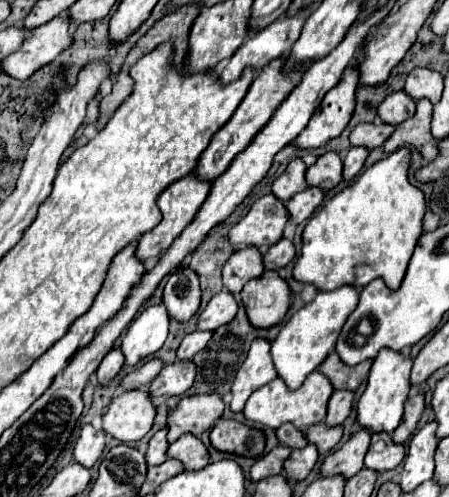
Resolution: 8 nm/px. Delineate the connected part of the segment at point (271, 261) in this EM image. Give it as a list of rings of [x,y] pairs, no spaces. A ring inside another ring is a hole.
[[[282,238],[278,240],[274,246],[270,246],[264,254],[264,266],[268,270],[278,270],[278,268],[284,268],[286,264],[290,264],[296,256],[296,248],[292,244],[292,240],[288,238]]]

